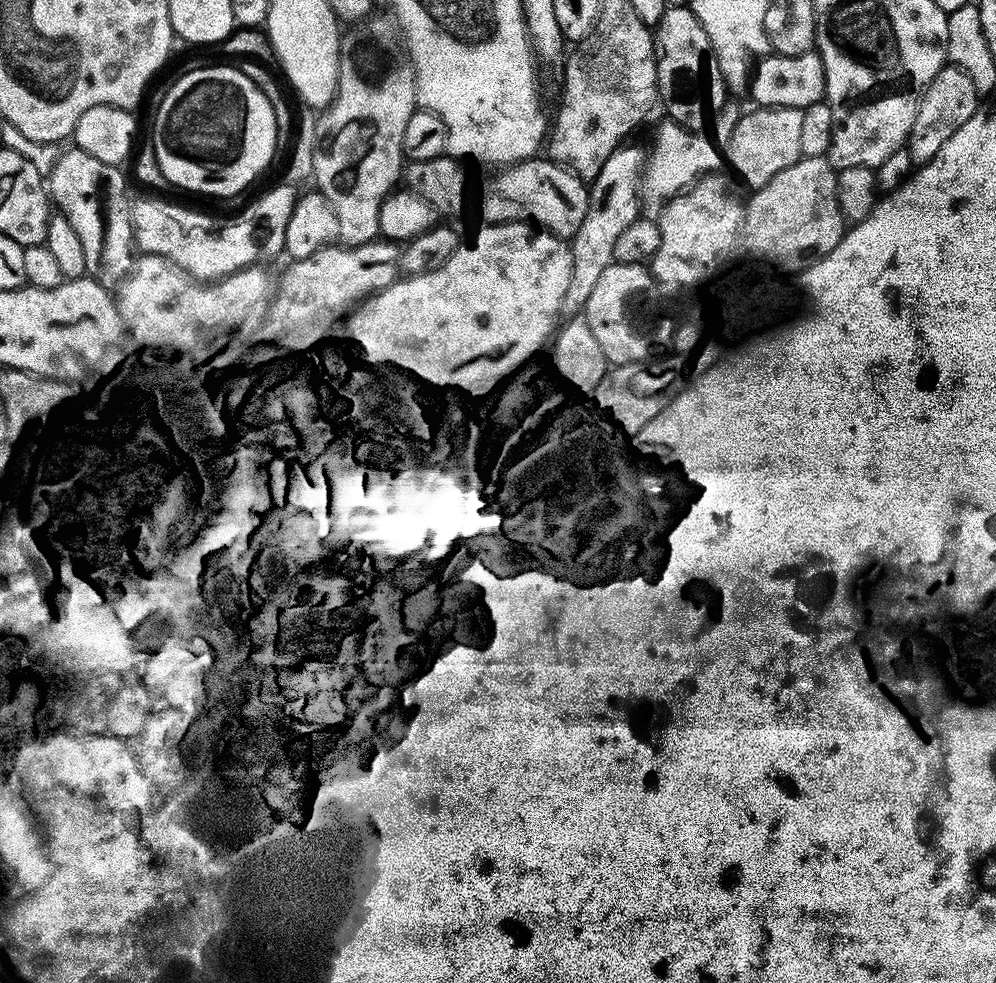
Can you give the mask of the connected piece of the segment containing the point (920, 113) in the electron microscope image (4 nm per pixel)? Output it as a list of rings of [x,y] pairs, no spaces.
[[[945,66],[941,68],[938,74],[929,82],[924,90],[924,95],[920,98],[920,105],[916,108],[916,117],[912,132],[908,135],[906,149],[913,161],[917,165],[929,164],[942,150],[942,146],[974,114],[978,106],[978,95],[975,90],[974,82],[970,80],[967,74],[958,67]]]

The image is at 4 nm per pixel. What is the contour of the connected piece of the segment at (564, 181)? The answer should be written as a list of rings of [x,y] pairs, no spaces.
[[[547,158],[521,160],[518,164],[501,167],[497,172],[500,173],[486,181],[480,192],[480,216],[485,225],[527,222],[553,236],[575,236],[588,209],[589,185],[579,176]]]

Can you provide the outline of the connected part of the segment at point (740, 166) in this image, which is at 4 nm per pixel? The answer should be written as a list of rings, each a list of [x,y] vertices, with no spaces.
[[[757,107],[756,112],[745,111],[734,126],[726,147],[728,164],[755,190],[772,180],[774,174],[801,159],[799,136],[802,127],[802,111],[799,108]]]

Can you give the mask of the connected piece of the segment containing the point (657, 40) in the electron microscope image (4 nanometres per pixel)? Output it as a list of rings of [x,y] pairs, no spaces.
[[[672,6],[665,7],[663,16],[653,31],[653,48],[655,50],[656,69],[658,70],[658,92],[657,99],[661,107],[665,108],[665,114],[671,121],[677,125],[695,132],[705,129],[706,116],[711,105],[714,108],[724,106],[728,91],[722,78],[720,67],[716,57],[713,54],[712,43],[709,41],[709,35],[698,18],[693,14],[691,7]]]

